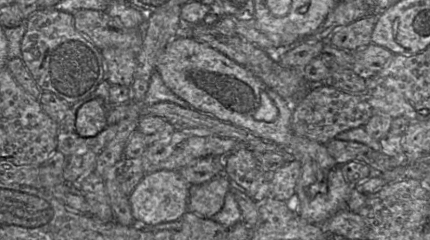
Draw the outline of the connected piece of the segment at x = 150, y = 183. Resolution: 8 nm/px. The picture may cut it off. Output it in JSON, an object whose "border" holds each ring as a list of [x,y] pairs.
{"border":[[[176,170],[146,174],[129,196],[134,219],[147,224],[179,220],[188,211],[189,188]]]}

